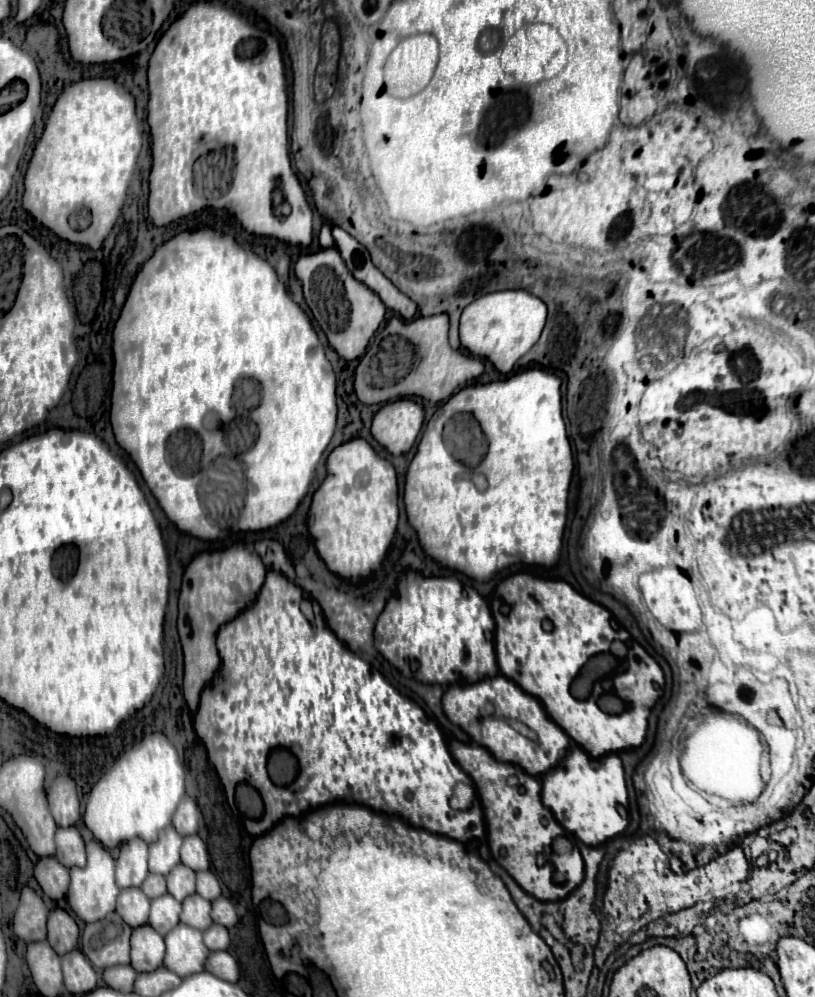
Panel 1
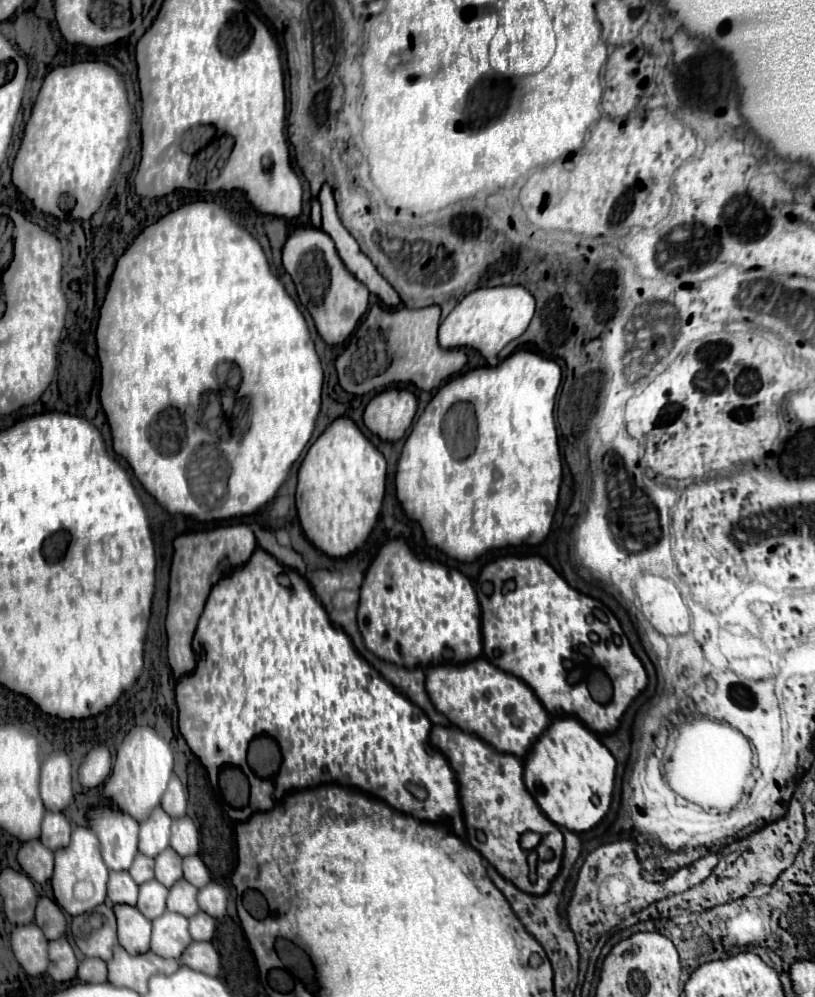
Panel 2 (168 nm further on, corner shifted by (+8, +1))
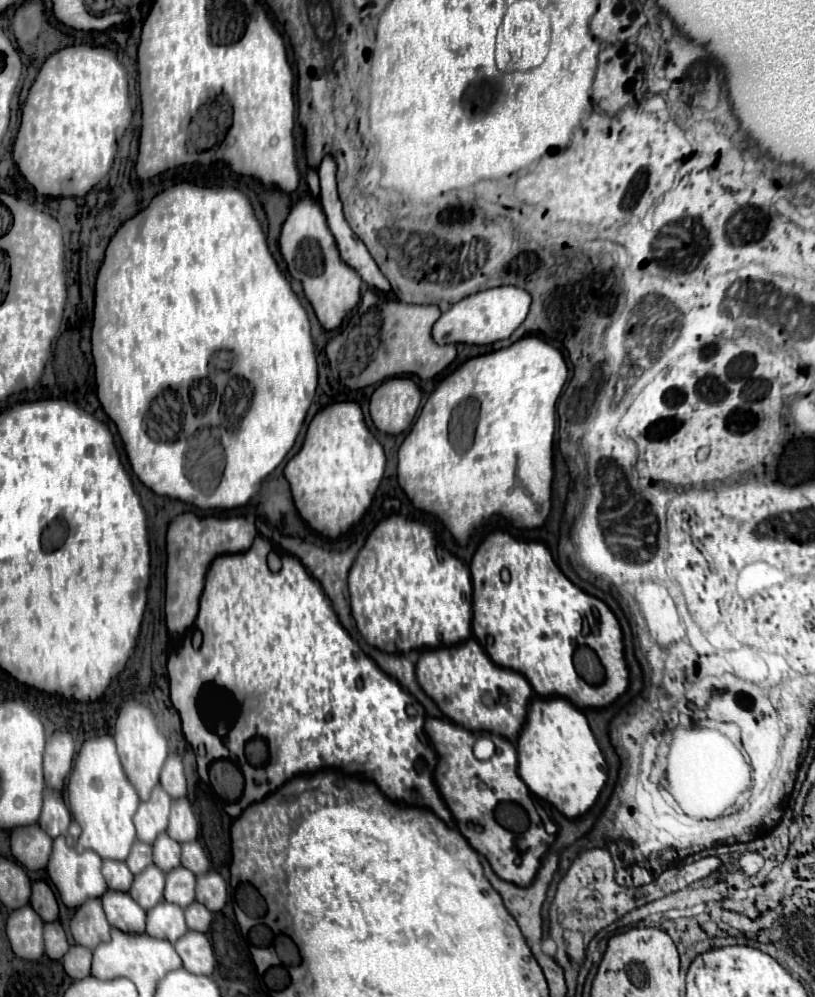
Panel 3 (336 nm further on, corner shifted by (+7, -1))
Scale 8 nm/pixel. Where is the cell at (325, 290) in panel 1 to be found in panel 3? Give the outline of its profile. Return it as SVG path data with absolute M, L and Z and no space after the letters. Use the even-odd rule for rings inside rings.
M305 197L297 205L293 205L287 221L283 223L279 247L287 263L289 275L303 283L303 293L307 301L313 305L321 327L325 331L341 327L345 315L351 309L355 309L355 305L361 299L361 277L341 261L319 201Z

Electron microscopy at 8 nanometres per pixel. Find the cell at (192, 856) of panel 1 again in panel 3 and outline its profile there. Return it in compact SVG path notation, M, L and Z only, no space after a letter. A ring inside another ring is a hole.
M177 799L171 805L169 815L169 837L173 837L177 843L185 841L197 841L197 819L191 811L191 805L187 799Z

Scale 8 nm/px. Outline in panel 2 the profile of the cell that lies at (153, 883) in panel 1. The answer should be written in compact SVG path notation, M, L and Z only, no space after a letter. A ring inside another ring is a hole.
M138 853L136 855L136 859L134 859L132 867L128 869L128 873L132 875L132 879L136 879L138 885L140 883L146 883L148 879L154 879L154 875L152 875L152 863L154 863L152 857L148 857L144 853Z

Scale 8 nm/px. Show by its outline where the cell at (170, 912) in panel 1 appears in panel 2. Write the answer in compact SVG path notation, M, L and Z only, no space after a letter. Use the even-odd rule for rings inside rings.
M150 879L148 883L140 885L140 893L138 893L138 911L146 917L146 919L156 919L156 915L162 915L166 911L166 897L168 897L168 889L156 881Z

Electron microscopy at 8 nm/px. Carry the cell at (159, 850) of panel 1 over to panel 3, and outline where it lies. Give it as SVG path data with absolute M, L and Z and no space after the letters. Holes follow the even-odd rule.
M157 785L151 793L151 799L141 803L135 813L133 821L137 829L137 841L153 845L153 841L167 831L169 809L171 809L171 797L161 789L161 785Z

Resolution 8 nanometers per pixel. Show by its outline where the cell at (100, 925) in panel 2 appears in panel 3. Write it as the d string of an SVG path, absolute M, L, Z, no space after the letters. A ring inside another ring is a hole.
M91 899L81 909L75 911L71 919L71 933L75 943L85 945L87 949L95 949L97 945L109 941L111 925L105 917L99 899Z

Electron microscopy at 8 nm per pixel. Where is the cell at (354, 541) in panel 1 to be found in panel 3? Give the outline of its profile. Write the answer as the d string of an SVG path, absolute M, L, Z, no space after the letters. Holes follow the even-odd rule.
M337 403L313 417L301 451L285 467L285 477L291 485L295 507L309 527L337 539L363 519L379 489L383 471L383 447L367 429L361 407L357 403Z

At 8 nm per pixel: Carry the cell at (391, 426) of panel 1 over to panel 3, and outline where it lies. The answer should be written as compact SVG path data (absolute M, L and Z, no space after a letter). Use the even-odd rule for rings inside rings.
M395 377L373 391L369 413L379 431L399 435L413 423L419 403L419 387L407 377Z

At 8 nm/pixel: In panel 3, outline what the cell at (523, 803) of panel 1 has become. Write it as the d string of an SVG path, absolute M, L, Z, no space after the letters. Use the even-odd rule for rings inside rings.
M427 719L425 721L425 733L431 741L431 745L437 751L439 763L435 769L435 785L439 789L439 793L443 795L449 811L453 813L459 831L463 833L463 837L469 841L469 845L481 853L493 867L493 871L505 879L511 881L515 885L521 887L529 887L533 883L533 877L537 875L537 869L541 865L543 855L547 853L549 845L553 843L553 837L545 831L543 819L539 815L539 805L537 805L537 797L525 789L525 783L519 779L517 775L517 751L515 745L511 741L507 741L505 737L493 735L493 733L473 733L467 731L463 727L459 727L457 723L451 721L443 721L443 719ZM479 737L489 737L495 743L495 755L487 761L479 761L473 755L473 745ZM479 783L485 783L485 789L479 787ZM501 801L519 801L525 803L525 811L531 819L529 825L529 837L533 847L529 849L531 853L531 863L529 867L523 865L515 865L513 855L509 855L509 845L517 839L515 833L503 829L497 821L495 821L495 807Z

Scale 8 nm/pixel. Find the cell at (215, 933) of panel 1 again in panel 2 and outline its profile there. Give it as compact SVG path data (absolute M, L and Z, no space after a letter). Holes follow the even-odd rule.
M198 911L196 915L192 915L188 919L188 923L190 923L188 929L190 929L192 939L210 941L212 935L214 935L214 931L216 931L216 921L208 913L204 913L204 911Z

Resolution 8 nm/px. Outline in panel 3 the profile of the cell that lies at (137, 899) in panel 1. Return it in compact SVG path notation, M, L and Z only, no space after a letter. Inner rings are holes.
M103 861L103 875L107 879L109 889L129 893L129 885L133 885L133 873L123 861Z

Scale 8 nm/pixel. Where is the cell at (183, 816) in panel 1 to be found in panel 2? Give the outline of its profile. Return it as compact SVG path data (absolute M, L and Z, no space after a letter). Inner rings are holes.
M172 775L164 795L162 795L162 807L168 811L170 817L180 817L186 813L186 789L180 783L178 775Z

